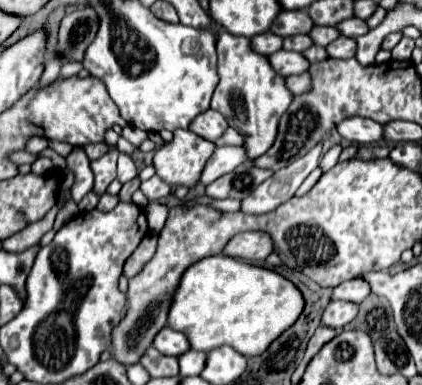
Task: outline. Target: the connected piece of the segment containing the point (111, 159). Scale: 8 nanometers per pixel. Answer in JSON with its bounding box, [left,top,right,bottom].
[91,146,117,196]

